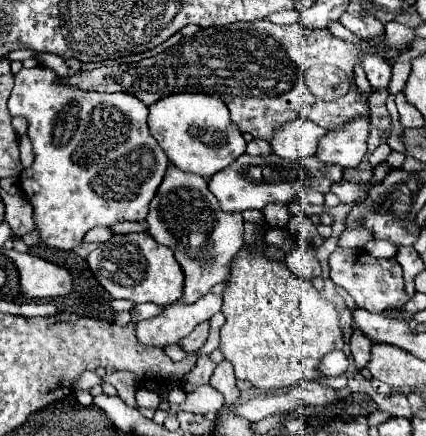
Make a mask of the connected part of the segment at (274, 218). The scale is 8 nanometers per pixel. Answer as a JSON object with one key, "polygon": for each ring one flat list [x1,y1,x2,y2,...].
{"polygon":[[280,203,269,204,263,209,263,214,272,228,280,229,286,227,291,216,287,210,287,204]]}

